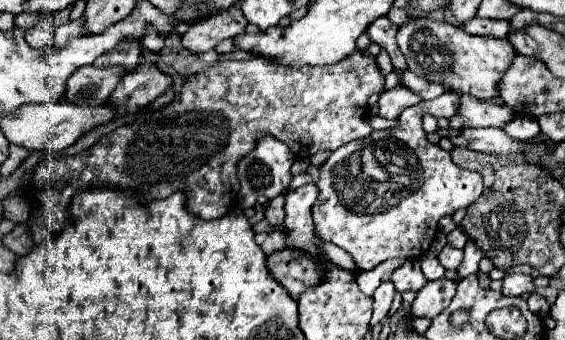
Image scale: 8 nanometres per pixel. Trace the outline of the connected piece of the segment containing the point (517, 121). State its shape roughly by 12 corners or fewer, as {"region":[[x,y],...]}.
{"region":[[516,116],[504,126],[508,136],[530,140],[540,132],[534,116]]}

